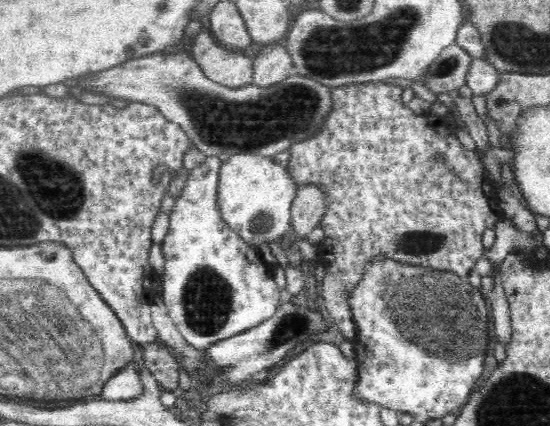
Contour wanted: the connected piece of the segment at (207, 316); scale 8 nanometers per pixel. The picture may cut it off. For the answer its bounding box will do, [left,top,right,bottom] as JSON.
[160,157,281,351]

